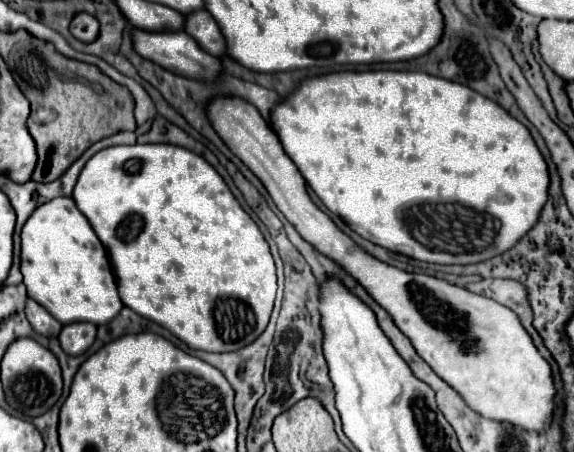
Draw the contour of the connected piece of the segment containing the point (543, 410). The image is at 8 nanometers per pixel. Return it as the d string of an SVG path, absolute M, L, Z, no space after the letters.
M216 97L214 101L210 101L210 121L212 121L216 133L232 149L232 153L238 155L252 169L252 173L264 183L264 187L268 189L276 207L296 227L296 231L308 243L312 243L320 253L334 259L336 263L340 263L346 271L350 271L352 277L358 279L358 283L362 283L366 287L366 291L394 317L394 323L402 329L402 333L406 333L406 337L410 337L418 355L434 369L434 373L440 379L444 379L450 387L454 387L454 391L458 391L462 395L464 403L472 411L476 411L478 415L482 415L486 419L506 421L514 427L520 427L520 429L532 431L532 433L544 433L550 427L550 419L552 419L554 407L556 407L556 403L554 403L556 385L552 379L552 369L550 369L550 363L536 349L532 337L522 327L516 313L510 313L510 309L506 309L504 305L498 305L496 301L490 301L488 297L478 297L458 285L446 283L446 281L430 277L430 275L406 273L402 269L396 269L392 265L386 265L386 263L366 255L364 249L360 249L348 235L344 235L334 225L334 221L312 203L312 199L306 191L304 177L300 175L294 161L286 155L280 139L276 137L272 127L262 119L262 115L258 113L258 109L254 105L250 105L242 99L234 99L234 97L222 97L222 99Z

